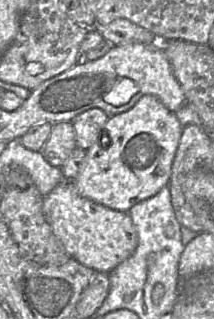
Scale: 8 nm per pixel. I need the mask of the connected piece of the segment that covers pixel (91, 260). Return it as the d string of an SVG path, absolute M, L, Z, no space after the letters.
M64 180L45 195L42 209L53 233L68 254L96 272L113 271L136 250L138 238L131 216L83 197L72 181Z

